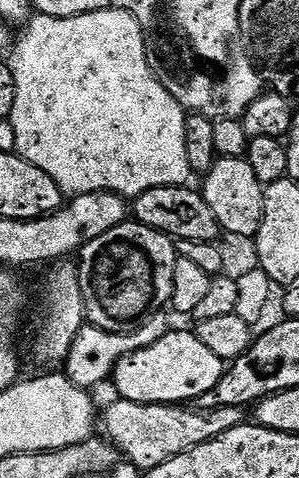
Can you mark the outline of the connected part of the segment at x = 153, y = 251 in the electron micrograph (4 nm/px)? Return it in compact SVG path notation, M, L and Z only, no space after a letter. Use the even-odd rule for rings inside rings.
M124 222L113 226L113 230L105 230L101 238L93 238L93 242L83 245L77 253L86 319L101 330L128 332L151 313L166 309L170 305L173 294L173 266L176 259L175 241L165 233L153 230L149 226Z

